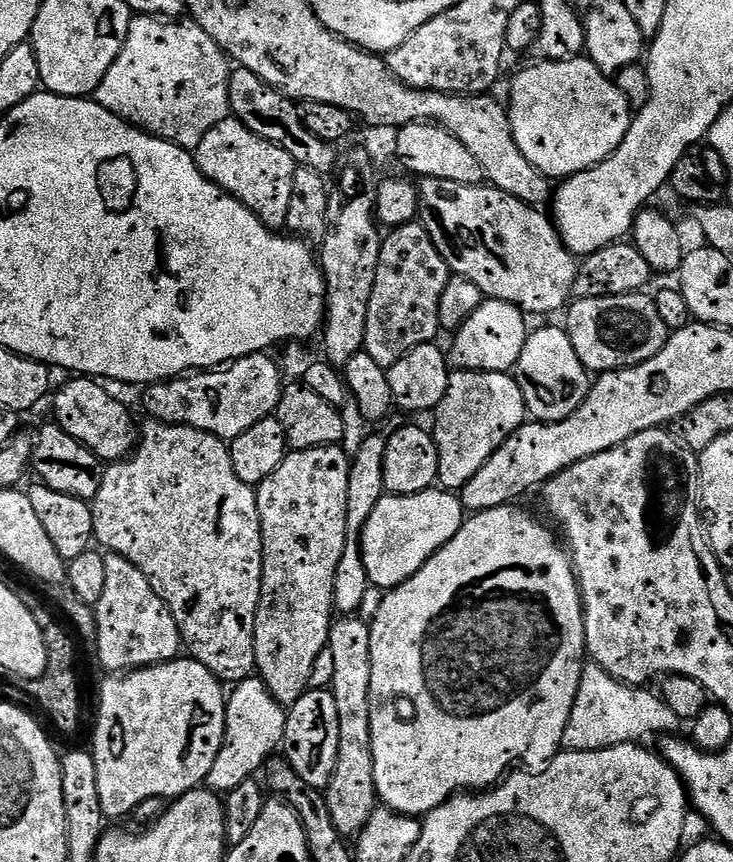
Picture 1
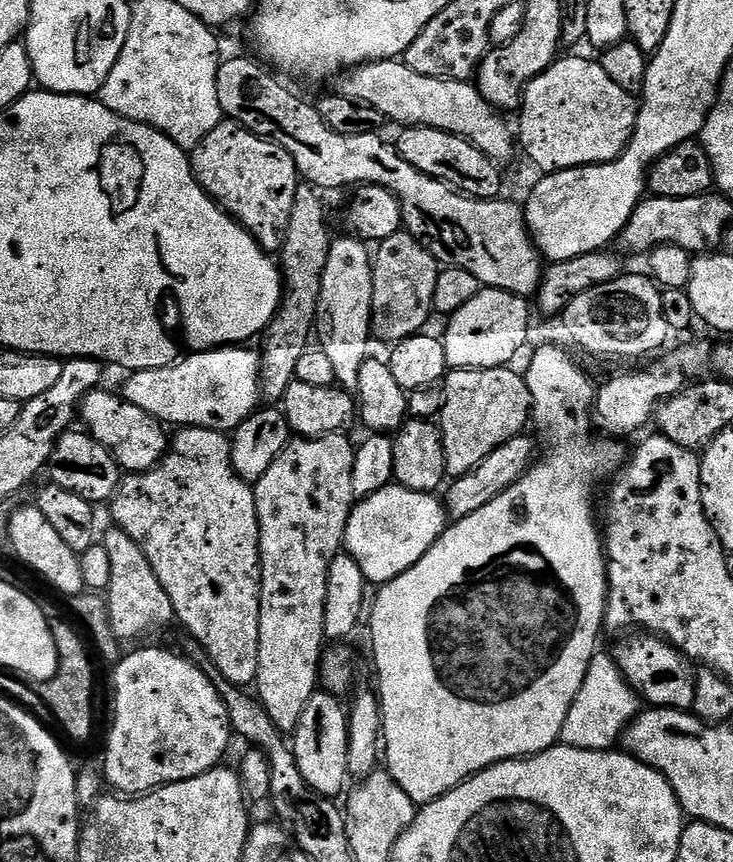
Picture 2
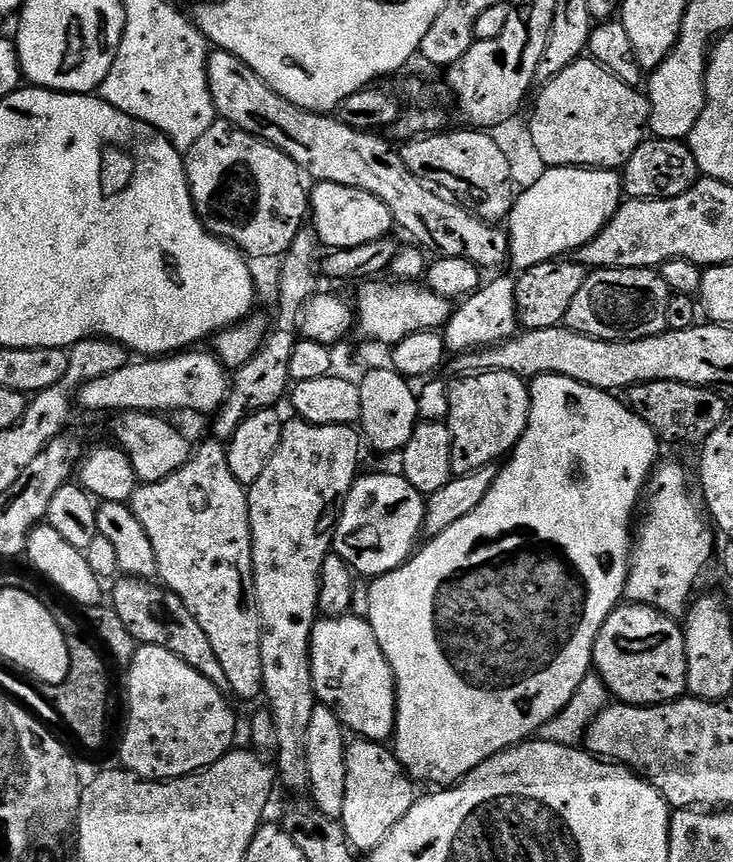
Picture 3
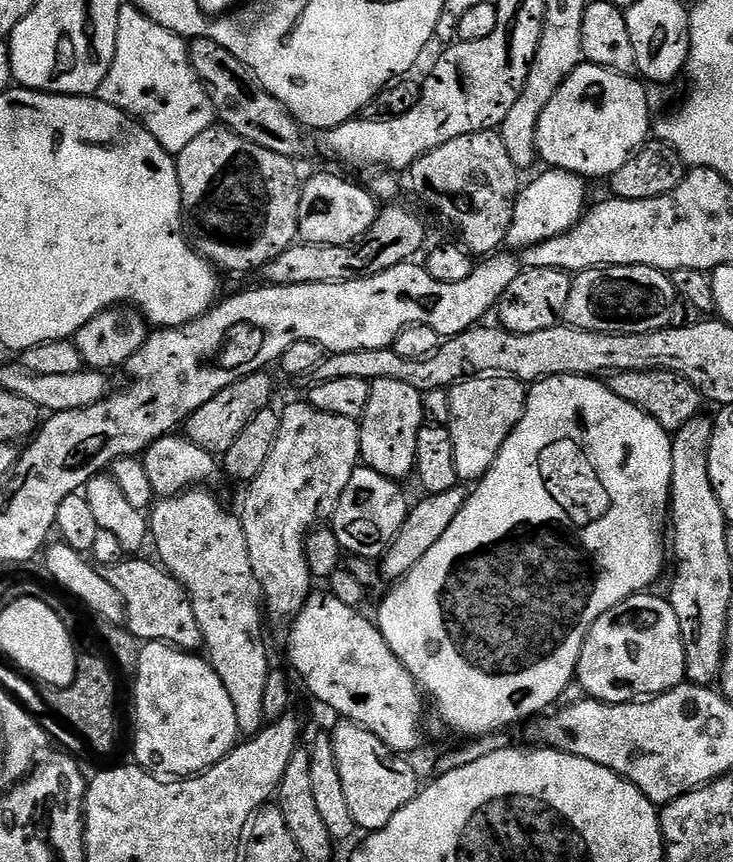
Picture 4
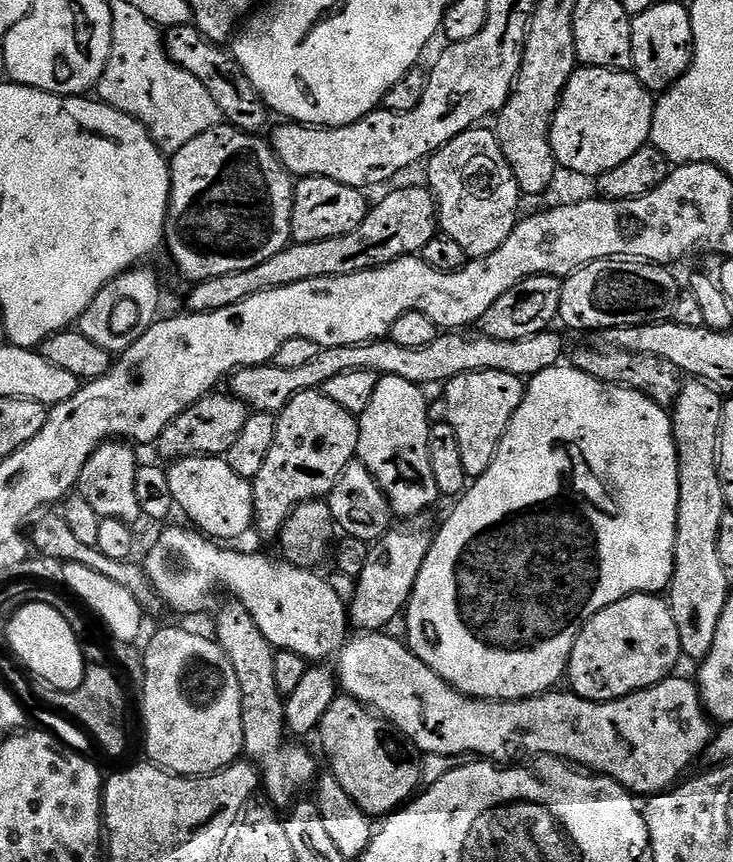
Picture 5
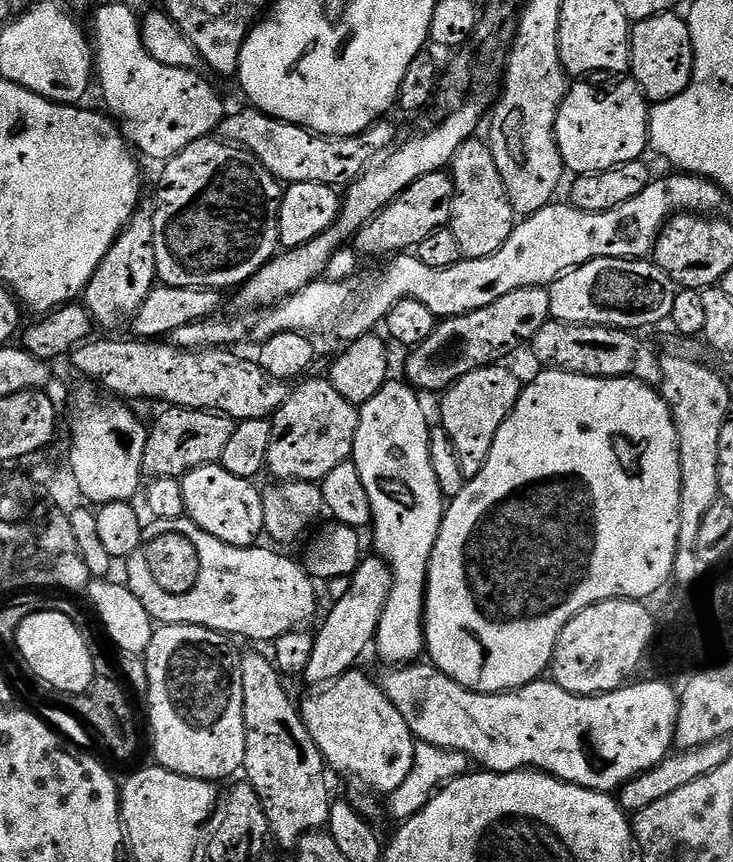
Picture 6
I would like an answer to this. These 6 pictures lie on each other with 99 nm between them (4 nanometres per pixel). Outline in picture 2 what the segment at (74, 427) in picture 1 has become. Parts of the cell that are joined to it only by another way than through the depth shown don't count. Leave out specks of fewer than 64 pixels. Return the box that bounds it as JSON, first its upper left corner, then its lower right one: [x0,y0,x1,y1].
[78,390,170,473]

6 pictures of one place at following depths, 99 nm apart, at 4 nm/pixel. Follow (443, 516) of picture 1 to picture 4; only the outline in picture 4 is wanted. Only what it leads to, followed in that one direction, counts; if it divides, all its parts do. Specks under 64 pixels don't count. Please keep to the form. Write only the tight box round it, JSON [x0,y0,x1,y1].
[330,466,410,561]

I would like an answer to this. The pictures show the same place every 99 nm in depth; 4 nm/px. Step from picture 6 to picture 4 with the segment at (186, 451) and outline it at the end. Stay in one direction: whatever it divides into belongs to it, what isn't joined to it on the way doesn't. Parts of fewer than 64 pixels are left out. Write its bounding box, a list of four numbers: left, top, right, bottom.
[183,371,273,454]

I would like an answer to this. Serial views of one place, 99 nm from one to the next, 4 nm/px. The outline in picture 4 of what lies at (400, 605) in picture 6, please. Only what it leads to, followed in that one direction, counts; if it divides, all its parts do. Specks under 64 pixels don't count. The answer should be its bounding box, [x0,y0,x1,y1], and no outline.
[360,380,425,482]

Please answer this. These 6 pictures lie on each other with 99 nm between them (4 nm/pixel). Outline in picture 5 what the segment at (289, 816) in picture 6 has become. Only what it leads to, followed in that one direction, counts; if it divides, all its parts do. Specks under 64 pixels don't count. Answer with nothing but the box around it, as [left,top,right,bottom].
[214,602,318,809]

